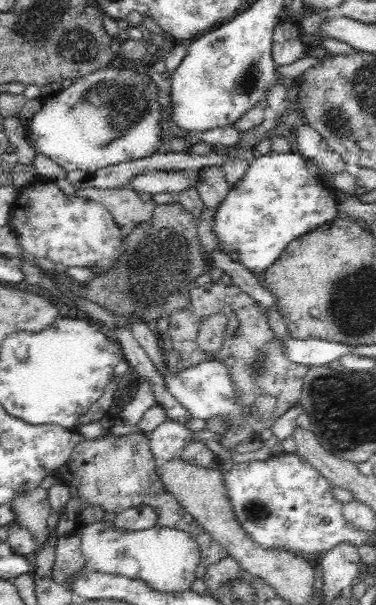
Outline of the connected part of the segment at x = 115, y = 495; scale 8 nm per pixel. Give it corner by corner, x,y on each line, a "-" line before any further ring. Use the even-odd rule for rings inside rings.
142,429
126,436
111,435
109,438
87,439
72,450
69,460
65,462
67,470
65,470
63,480
69,484
69,474
71,474
71,482
75,480
79,490
78,496
84,500
85,504
99,507
105,513
119,514
140,505
153,507
157,511
156,521
159,525
182,530
194,538
200,550
196,577
203,579
207,567
229,557
229,553
223,546
211,539
211,535
199,525
195,517
188,514
167,490
163,490
164,486
161,486
159,482
160,476
153,472
153,466
147,464
147,460
155,460
155,457
149,449
148,434
-
148,467
151,467
151,474
147,474

